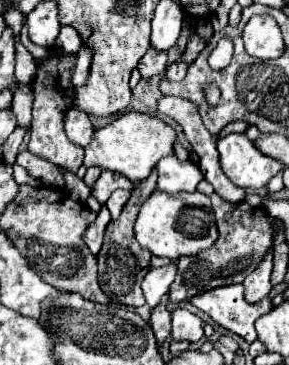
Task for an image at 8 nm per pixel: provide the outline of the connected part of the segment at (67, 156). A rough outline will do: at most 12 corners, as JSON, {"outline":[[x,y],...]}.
{"outline":[[75,55],[37,61],[27,151],[77,171],[83,147],[63,129]]}

